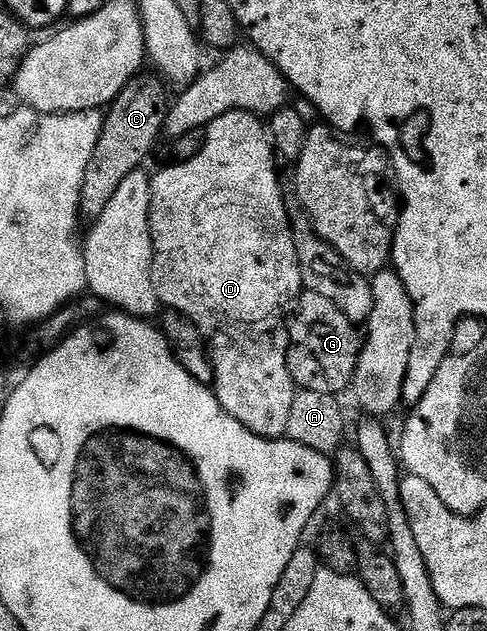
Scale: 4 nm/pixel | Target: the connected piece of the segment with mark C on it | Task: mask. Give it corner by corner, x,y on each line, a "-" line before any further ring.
139,75
129,81
121,95
105,110
100,139
96,143
96,151
92,151
92,163
88,163
88,171
84,171
83,218
96,218
100,211
104,211
104,207
108,207
112,195
116,195
120,188
120,183
124,183
128,175
139,172
145,166
142,164
149,159
154,144
155,149
159,144
158,136
163,136
168,112
167,86
158,77
159,82
154,77
146,76

